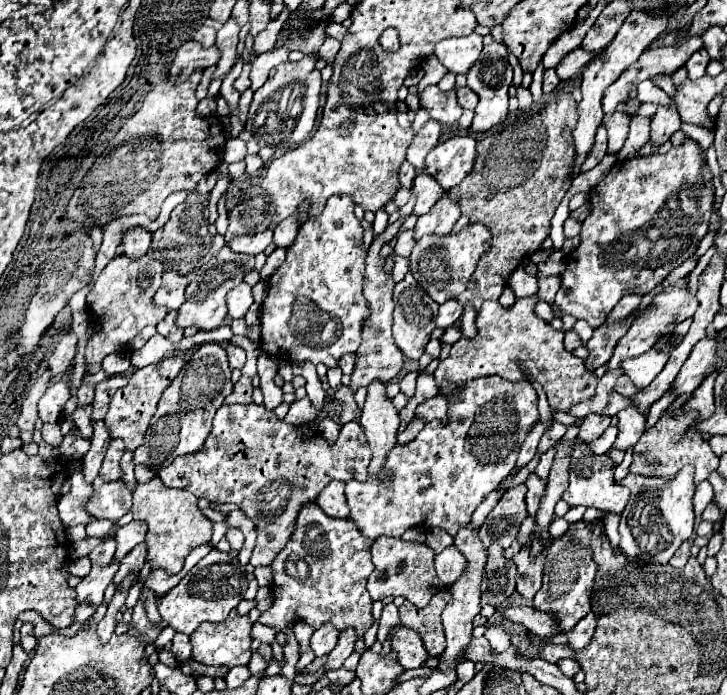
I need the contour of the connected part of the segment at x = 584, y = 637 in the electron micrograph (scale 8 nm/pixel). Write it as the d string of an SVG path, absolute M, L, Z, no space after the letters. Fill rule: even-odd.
M590 612L590 614L586 614L572 630L566 632L568 648L572 648L574 652L584 650L584 648L588 646L588 642L592 640L594 628L596 628L596 618L594 618L594 612Z

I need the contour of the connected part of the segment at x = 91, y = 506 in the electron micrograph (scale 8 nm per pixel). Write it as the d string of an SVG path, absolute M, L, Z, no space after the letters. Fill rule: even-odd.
M102 478L94 480L94 496L86 505L88 513L96 518L117 522L132 506L132 492L120 482L104 482Z

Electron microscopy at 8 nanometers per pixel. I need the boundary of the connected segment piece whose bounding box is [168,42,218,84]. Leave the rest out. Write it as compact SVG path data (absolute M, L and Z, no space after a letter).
M186 42L186 44L182 44L182 46L178 48L168 78L180 84L180 82L184 82L192 72L202 70L202 68L206 68L206 66L214 66L216 58L218 58L216 46L212 46L212 48L202 48L198 42Z

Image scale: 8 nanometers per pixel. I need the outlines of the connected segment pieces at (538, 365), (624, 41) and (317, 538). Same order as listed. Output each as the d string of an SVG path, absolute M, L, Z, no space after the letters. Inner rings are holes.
M538 296L518 298L510 308L500 306L500 302L484 302L480 314L476 316L478 336L474 340L460 338L456 344L452 344L450 356L446 360L440 360L434 372L436 382L466 382L488 374L498 374L510 382L534 378L542 384L550 408L564 412L572 404L594 396L598 380L594 374L588 374L588 370L584 370L584 360L568 354L562 344L564 332L554 330L548 322L536 316L536 304Z
M636 8L632 10L632 14L624 20L622 28L618 30L618 34L614 36L614 40L606 46L606 50L602 54L598 54L588 66L584 66L582 70L582 102L578 104L578 124L576 124L576 130L574 130L574 142L576 142L576 154L578 154L578 160L576 160L576 170L574 174L580 174L580 162L584 162L584 154L588 154L588 150L592 148L592 138L596 136L596 128L602 124L602 94L604 90L618 80L618 76L628 68L632 66L638 56L650 46L650 42L654 42L664 30L666 30L666 18L660 16L660 14L652 14L652 12L646 12L642 8Z
M306 502L294 522L294 532L288 544L272 560L272 606L260 614L258 622L274 628L276 632L292 630L296 622L304 622L314 630L332 624L338 630L354 628L358 642L356 652L364 654L364 634L372 626L372 600L366 582L374 570L370 560L372 540L354 530L356 526L344 518L326 516L316 502Z

